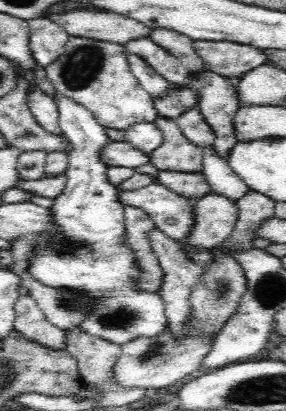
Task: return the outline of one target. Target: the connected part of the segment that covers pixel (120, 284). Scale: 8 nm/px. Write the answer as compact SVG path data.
M57 93L54 102L58 108L60 128L71 143L71 150L65 171L67 182L51 208L53 221L57 225L53 233L81 245L64 254L52 252L48 244L40 250L35 249L28 266L29 273L34 280L48 287L68 289L78 292L80 296L94 298L92 314L80 322L80 330L120 347L134 338L156 337L169 327L166 306L160 293L137 287L141 272L125 232L125 205L120 202L119 188L106 176L108 165L100 160L100 151L111 142L106 128L100 125L88 108L64 94Z

